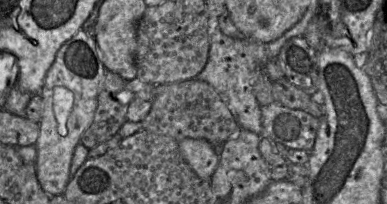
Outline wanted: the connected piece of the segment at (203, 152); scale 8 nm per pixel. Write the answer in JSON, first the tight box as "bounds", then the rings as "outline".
{"bounds":[178,138,219,181],"outline":[[[185,138],[178,142],[180,154],[194,173],[210,181],[219,164],[219,149],[203,139]]]}

